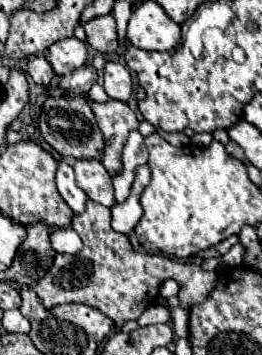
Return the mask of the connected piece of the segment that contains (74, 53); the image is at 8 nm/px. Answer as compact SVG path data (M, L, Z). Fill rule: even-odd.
M68 37L64 41L58 41L50 45L48 49L48 61L54 67L56 75L68 75L70 71L82 67L88 59L86 43L78 41L76 37Z

